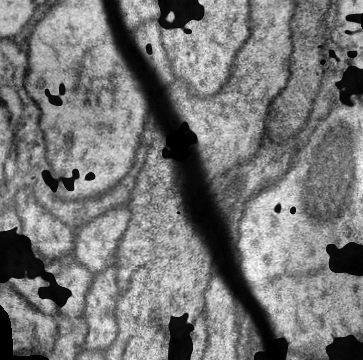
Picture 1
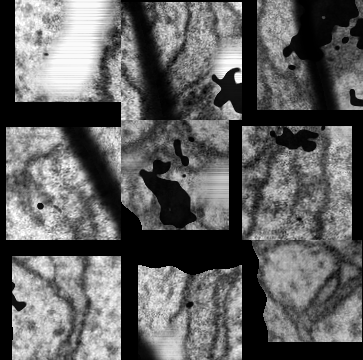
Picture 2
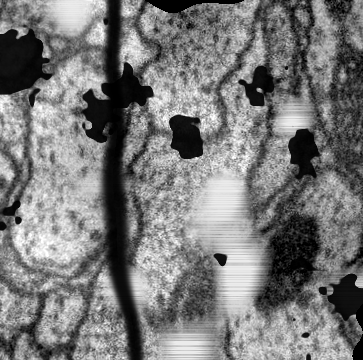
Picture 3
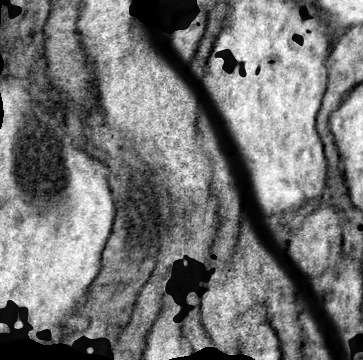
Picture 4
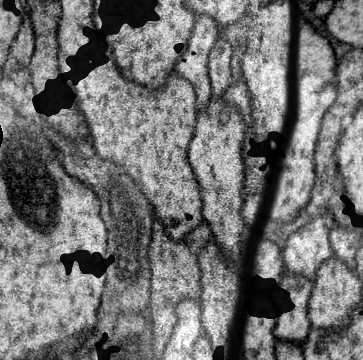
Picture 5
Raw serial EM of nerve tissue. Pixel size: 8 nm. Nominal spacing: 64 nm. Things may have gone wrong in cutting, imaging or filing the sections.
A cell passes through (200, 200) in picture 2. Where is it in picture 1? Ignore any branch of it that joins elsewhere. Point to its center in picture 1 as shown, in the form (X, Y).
(45, 236)

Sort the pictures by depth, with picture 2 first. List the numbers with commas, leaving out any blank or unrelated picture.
2, 3, 4, 5, 1

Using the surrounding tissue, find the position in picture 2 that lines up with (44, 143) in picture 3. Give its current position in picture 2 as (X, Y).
(101, 280)

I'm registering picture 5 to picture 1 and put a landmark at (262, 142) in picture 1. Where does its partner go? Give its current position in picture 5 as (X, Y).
(89, 130)

